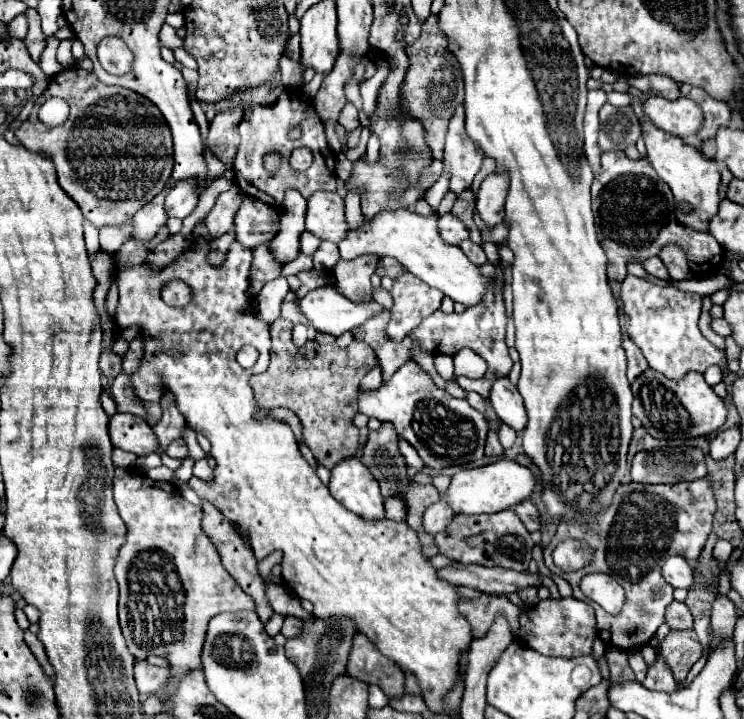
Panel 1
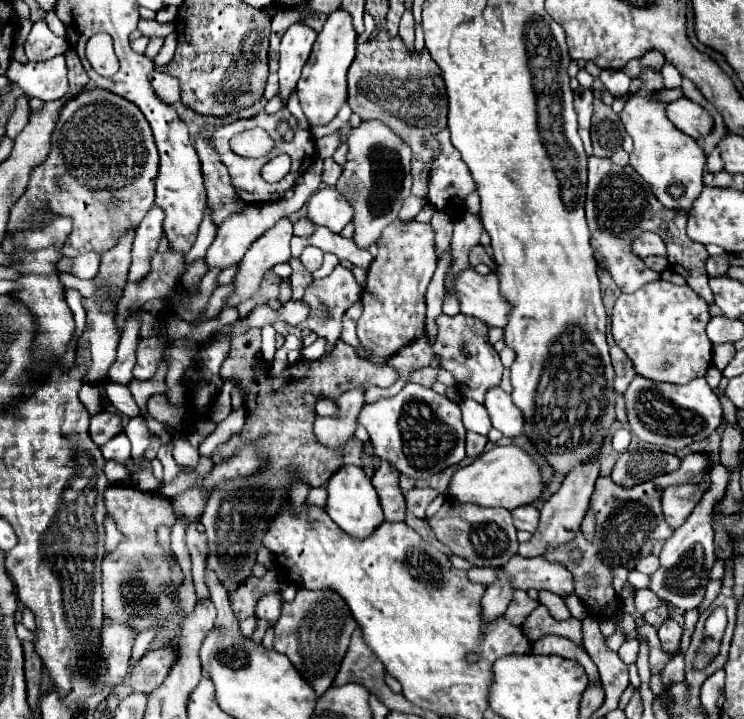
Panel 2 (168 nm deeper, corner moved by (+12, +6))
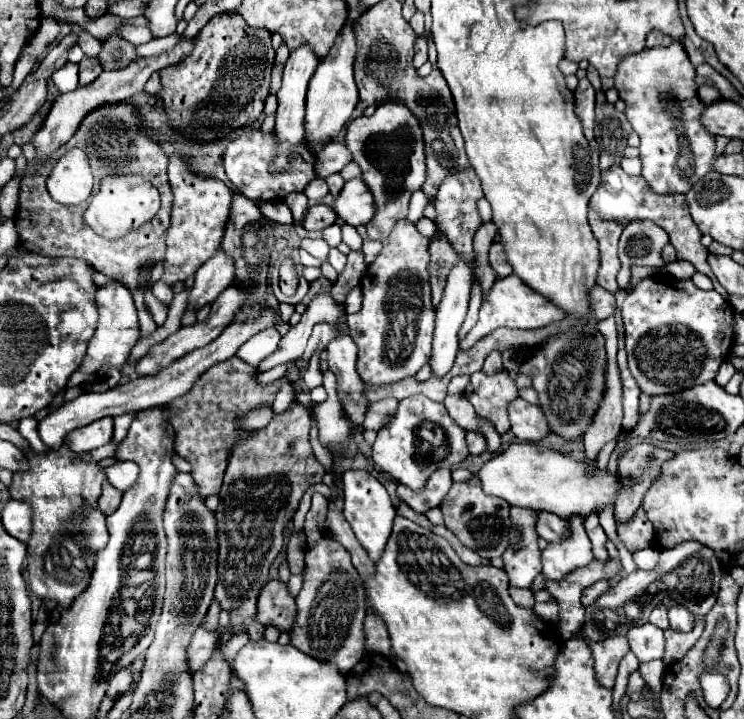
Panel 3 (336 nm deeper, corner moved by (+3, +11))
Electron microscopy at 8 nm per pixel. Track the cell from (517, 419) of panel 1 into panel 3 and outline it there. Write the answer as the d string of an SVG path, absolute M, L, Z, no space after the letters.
M517 398L513 404L509 404L509 418L511 432L523 442L539 442L551 432L541 408L525 402L523 398Z

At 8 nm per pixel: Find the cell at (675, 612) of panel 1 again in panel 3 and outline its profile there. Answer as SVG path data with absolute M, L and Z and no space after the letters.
M657 604L657 608L651 612L649 616L649 622L659 626L661 630L667 630L669 628L669 620L667 620L667 606L665 604Z

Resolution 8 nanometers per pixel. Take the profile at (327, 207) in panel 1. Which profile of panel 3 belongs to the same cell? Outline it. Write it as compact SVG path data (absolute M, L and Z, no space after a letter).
M361 178L345 182L341 194L335 198L333 208L341 224L361 226L375 216L375 198Z

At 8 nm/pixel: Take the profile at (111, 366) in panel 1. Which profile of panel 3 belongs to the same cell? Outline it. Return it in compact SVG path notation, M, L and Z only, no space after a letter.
M119 282L99 286L95 290L95 300L97 300L97 308L99 308L99 326L97 326L93 338L89 340L89 348L87 348L87 354L85 354L81 366L69 378L69 386L93 384L93 382L105 378L105 374L111 368L121 370L125 366L125 360L127 360L133 344L139 340L139 318L137 318L137 308L133 304L129 288L125 288Z

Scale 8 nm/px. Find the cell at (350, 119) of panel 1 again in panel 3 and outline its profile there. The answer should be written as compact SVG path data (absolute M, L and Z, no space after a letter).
M333 142L333 144L325 146L325 150L321 150L317 154L315 174L319 178L327 178L327 176L331 176L335 172L341 172L349 162L351 162L351 152L347 150L347 146L339 144L339 142Z

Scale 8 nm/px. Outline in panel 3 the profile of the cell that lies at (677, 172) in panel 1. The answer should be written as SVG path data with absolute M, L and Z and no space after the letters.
M671 42L669 46L653 46L645 48L639 54L625 56L615 74L615 90L619 98L627 104L625 116L633 130L639 134L641 144L641 162L643 162L643 178L647 184L661 194L685 194L701 176L705 176L711 168L711 160L715 156L715 138L701 124L701 114L705 104L699 100L699 84L695 82L695 68L689 62L689 56L681 42Z

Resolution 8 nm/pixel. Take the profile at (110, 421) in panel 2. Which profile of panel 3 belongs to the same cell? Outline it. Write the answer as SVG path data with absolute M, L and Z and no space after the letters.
M101 418L97 422L71 430L65 436L65 442L69 450L79 454L79 452L89 452L93 448L99 448L111 442L111 436L113 436L113 418Z

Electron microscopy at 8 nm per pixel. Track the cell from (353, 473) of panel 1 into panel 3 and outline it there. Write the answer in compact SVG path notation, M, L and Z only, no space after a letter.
M349 470L343 474L343 500L345 500L345 518L351 524L355 538L359 540L359 544L365 548L367 556L377 562L385 550L385 544L389 540L391 528L393 528L393 518L397 516L387 490L383 488L383 484L371 476L365 470Z

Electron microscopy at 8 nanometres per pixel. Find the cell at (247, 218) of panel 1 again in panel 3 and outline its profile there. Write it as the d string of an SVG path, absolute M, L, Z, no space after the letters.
M217 252L213 260L209 260L197 270L193 288L189 292L187 308L201 310L205 304L213 304L217 296L231 284L231 278L233 278L233 260L229 260L225 252Z

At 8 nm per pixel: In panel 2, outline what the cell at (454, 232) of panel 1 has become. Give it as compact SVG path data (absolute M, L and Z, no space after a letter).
M396 221L382 231L378 255L368 269L368 287L362 293L364 313L358 321L358 337L366 351L358 349L362 357L382 363L400 349L400 345L424 333L426 319L426 287L436 271L436 243L430 223Z

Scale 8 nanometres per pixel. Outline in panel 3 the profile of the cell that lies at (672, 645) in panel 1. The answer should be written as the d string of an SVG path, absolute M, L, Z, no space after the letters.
M681 604L669 606L669 624L677 632L691 632L695 624L695 616Z

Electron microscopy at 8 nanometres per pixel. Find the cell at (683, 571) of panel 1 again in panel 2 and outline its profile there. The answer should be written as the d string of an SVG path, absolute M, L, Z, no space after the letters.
M648 555L636 563L636 569L646 575L654 575L660 569L660 559L656 555Z

